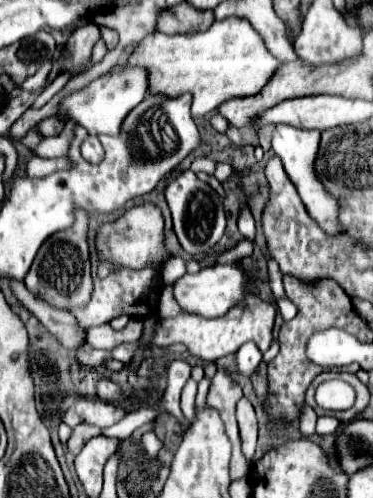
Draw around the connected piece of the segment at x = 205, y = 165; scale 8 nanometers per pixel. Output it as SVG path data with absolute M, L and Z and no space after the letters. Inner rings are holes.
M195 157L195 159L191 161L191 167L189 167L189 169L195 171L195 173L199 173L199 171L213 173L213 171L215 171L215 163L213 163L209 157Z

